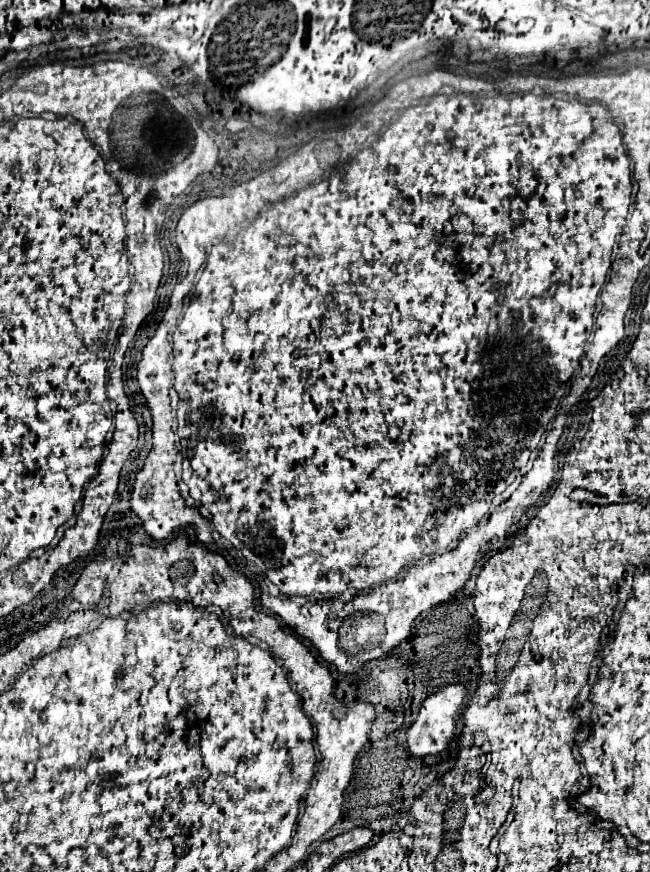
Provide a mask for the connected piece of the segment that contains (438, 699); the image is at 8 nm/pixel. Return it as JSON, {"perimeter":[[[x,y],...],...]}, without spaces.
{"perimeter":[[[452,684],[452,686],[444,686],[442,690],[434,692],[432,696],[428,696],[418,712],[418,718],[412,722],[412,726],[408,728],[408,748],[414,756],[426,756],[426,754],[440,754],[442,750],[448,748],[448,744],[454,738],[456,732],[456,716],[466,700],[468,688],[464,684]]]}

